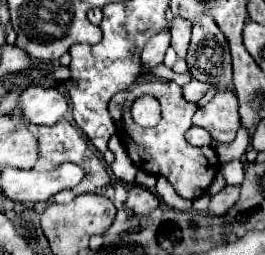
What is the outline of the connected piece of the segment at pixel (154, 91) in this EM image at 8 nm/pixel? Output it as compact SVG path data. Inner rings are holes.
M161 80L135 82L129 90L117 92L109 102L109 112L117 122L119 134L125 142L127 154L133 160L133 164L143 172L165 176L173 184L175 192L187 200L197 200L203 194L207 194L219 166L219 158L213 148L195 148L185 140L185 132L193 126L191 116L195 114L195 110L197 106L193 102L185 102L181 86L177 86L175 82L161 82ZM143 94L157 98L161 104L161 122L155 128L143 128L135 124L131 118L131 104Z

